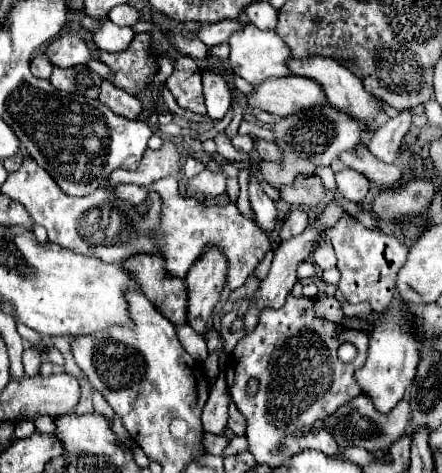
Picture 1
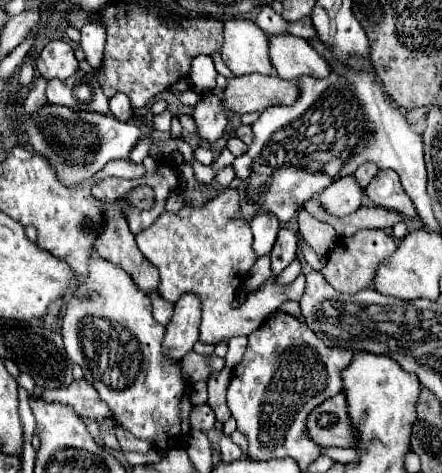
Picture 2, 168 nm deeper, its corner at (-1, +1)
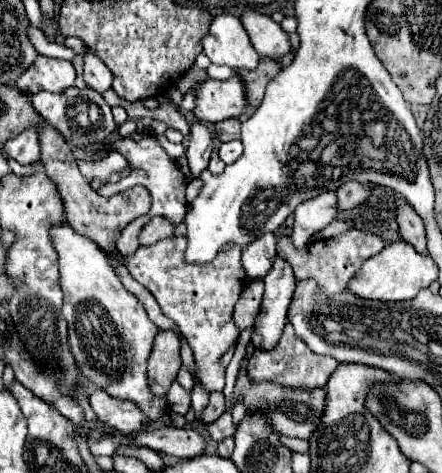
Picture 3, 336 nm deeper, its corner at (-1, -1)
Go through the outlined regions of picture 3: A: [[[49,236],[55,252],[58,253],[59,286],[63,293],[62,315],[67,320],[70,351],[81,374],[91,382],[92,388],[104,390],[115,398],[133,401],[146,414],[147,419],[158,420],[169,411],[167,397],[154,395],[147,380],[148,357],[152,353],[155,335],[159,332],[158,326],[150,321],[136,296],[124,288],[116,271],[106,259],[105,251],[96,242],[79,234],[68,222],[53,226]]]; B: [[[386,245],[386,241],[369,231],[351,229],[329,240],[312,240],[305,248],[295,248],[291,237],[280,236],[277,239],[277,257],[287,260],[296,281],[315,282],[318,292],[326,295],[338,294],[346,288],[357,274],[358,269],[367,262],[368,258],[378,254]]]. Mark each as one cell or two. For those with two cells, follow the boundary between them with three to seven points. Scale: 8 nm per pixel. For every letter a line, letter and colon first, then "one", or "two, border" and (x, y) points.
A: one
B: one

